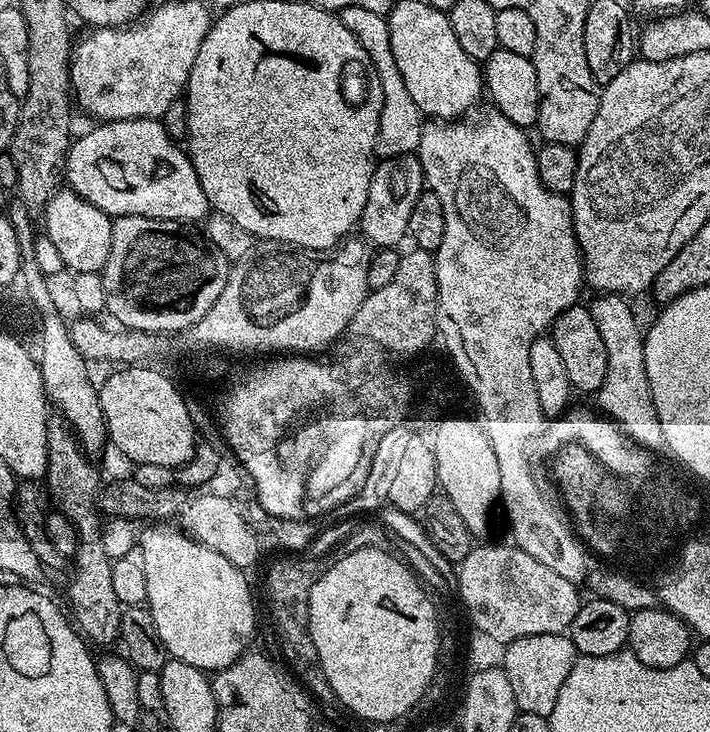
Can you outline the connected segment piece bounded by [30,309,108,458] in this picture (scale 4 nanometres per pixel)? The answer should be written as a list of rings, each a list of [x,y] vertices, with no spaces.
[[[52,309],[52,320],[42,324],[48,330],[46,338],[40,334],[35,339],[31,352],[37,357],[37,364],[43,378],[44,394],[49,403],[62,411],[61,415],[68,426],[73,429],[80,446],[89,457],[96,457],[108,442],[105,416],[102,414],[101,400],[97,385],[93,384],[88,370],[89,363],[77,350],[70,338],[70,329],[67,322]]]

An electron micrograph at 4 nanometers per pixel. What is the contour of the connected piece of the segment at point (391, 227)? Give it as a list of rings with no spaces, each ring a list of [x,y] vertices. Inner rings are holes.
[[[396,156],[387,157],[379,161],[376,170],[371,178],[370,191],[367,195],[366,206],[363,207],[363,213],[360,215],[359,231],[368,243],[376,248],[397,247],[399,241],[407,237],[411,211],[414,210],[414,203],[418,200],[424,191],[424,171],[421,168],[419,157]]]

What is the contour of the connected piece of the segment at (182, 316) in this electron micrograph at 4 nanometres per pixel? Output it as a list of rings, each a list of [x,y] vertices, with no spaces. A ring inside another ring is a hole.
[[[118,216],[112,221],[110,254],[102,275],[106,286],[106,312],[121,328],[147,332],[183,332],[196,324],[214,302],[228,281],[230,262],[218,246],[214,246],[199,231],[191,232],[179,220],[155,220],[145,216]]]

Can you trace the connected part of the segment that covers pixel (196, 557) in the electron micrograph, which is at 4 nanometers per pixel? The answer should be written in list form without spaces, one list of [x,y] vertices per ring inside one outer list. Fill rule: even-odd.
[[[148,526],[140,533],[138,550],[146,562],[146,606],[152,612],[154,626],[158,626],[158,638],[162,638],[171,659],[190,662],[190,666],[215,674],[230,666],[250,648],[253,617],[258,608],[255,603],[252,604],[252,592],[244,577],[247,575],[222,558],[222,554],[199,544],[183,531],[162,527],[166,526]]]

